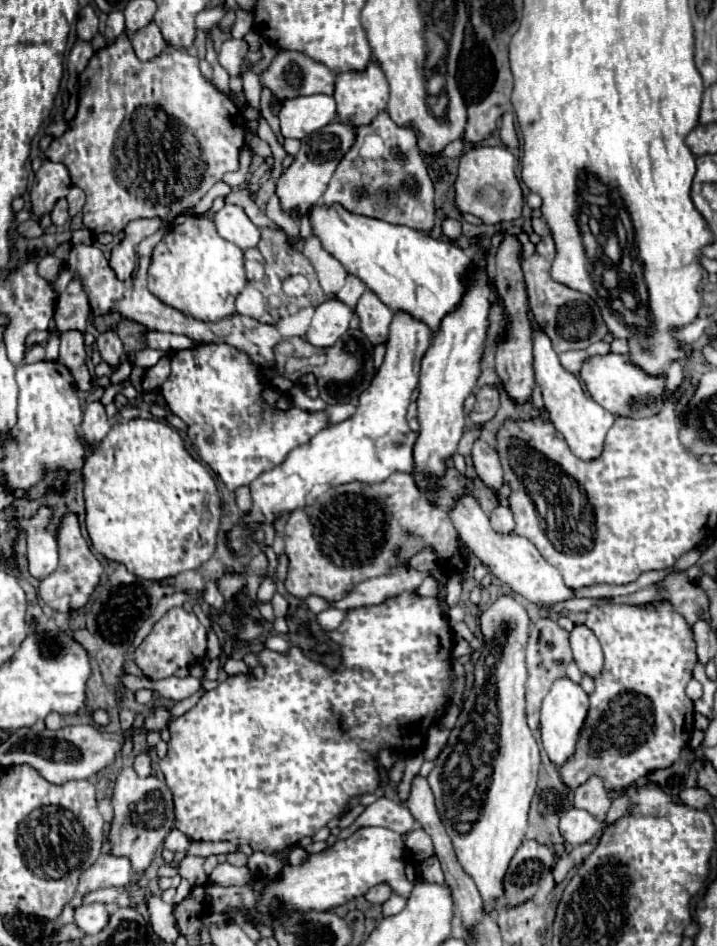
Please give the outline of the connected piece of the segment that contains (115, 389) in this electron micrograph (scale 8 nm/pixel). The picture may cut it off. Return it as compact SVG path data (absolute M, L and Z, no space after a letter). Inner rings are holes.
M125 379L125 381L121 381L121 383L117 383L115 385L110 385L100 399L101 403L107 406L114 400L115 396L119 393L119 391L121 391L121 389L125 389L125 387L129 387L129 385L131 385L131 383L129 383L129 379Z

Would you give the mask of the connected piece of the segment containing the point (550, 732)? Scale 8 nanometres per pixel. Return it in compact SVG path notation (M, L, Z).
M561 677L553 681L549 693L545 695L541 703L541 739L543 739L543 747L549 759L555 765L563 765L575 753L579 729L585 721L587 709L589 709L589 697L579 683L571 681L569 677Z

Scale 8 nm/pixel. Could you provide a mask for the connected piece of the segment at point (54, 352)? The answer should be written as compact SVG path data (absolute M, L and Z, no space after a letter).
M57 329L51 331L51 337L47 339L47 345L45 345L47 361L57 361L57 357L59 357L59 337L61 337L61 333Z

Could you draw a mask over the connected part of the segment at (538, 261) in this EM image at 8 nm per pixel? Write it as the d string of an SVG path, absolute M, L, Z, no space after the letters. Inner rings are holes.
M551 235L541 237L541 241L537 243L535 255L523 259L523 273L525 273L531 313L537 325L549 335L553 349L557 353L571 351L571 349L587 349L591 343L603 341L607 335L607 325L601 319L601 309L589 295L581 291L573 291L551 279L549 269L553 259L555 259L555 245Z

